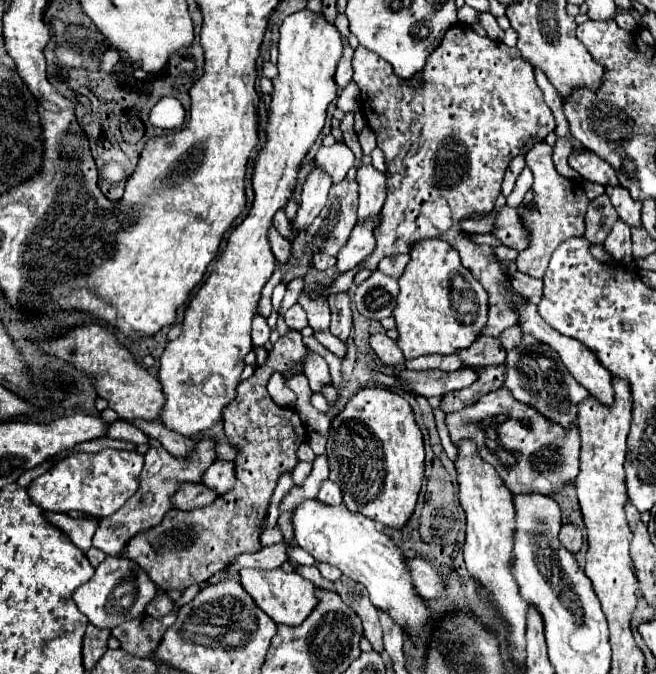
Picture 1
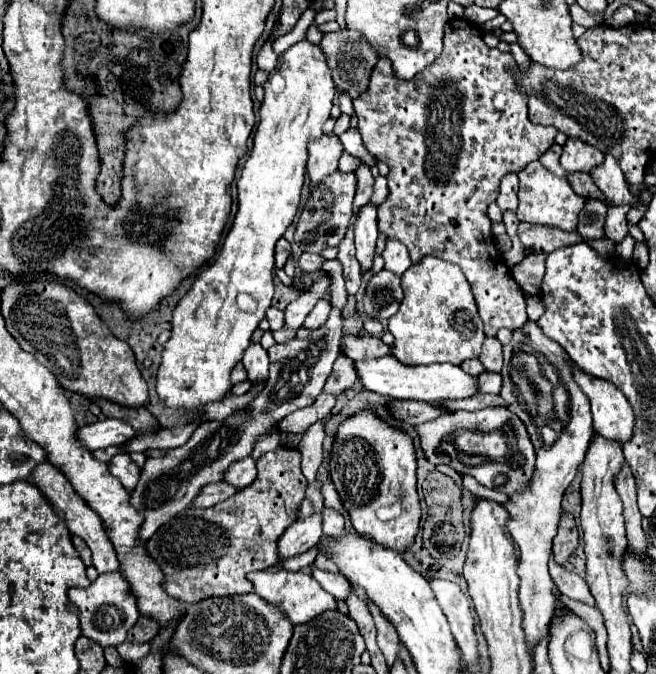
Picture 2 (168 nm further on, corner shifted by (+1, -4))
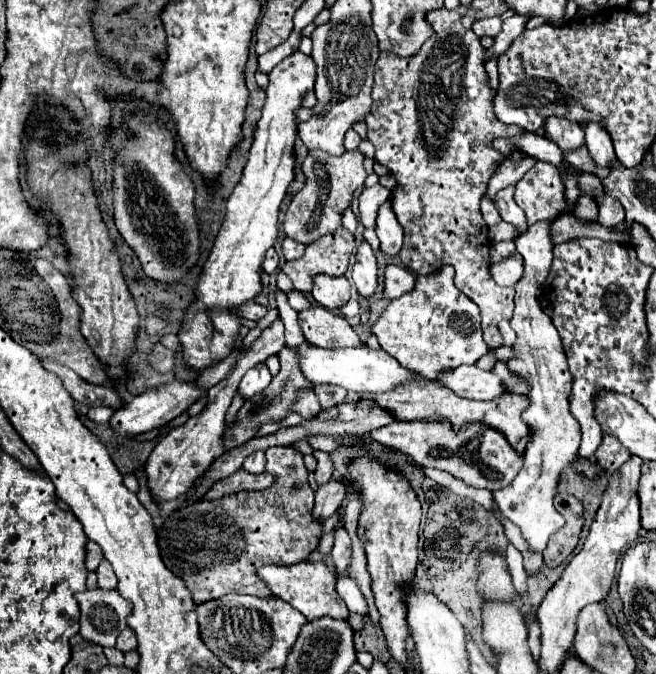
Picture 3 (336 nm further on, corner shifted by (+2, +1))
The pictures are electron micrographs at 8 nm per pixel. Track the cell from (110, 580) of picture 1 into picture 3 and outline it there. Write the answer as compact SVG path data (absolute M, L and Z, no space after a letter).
M92 589L74 593L80 605L80 635L102 647L114 647L116 637L126 629L126 617L132 611L130 601L120 597L118 589Z

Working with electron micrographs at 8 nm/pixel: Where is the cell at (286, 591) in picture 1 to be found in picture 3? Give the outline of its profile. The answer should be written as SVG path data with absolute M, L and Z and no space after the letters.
M302 561L302 563L294 563L290 567L266 565L266 567L260 567L256 573L276 597L290 603L308 621L324 617L324 615L330 615L336 619L348 619L348 609L346 609L344 601L338 597L336 587L334 587L336 585L336 573L334 573L334 569L324 565L322 561Z

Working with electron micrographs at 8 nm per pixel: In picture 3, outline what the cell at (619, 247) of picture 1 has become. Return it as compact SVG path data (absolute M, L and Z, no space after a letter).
M604 195L604 197L598 197L596 203L600 207L600 215L598 215L600 225L606 225L606 227L612 229L612 227L624 223L624 209L618 203L618 199L614 199L610 195Z

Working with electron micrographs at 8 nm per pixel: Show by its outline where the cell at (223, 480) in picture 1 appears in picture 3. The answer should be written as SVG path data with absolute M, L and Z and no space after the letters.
M256 451L252 453L250 457L246 457L242 469L246 469L248 473L264 473L264 465L266 465L266 457L264 457L264 451Z

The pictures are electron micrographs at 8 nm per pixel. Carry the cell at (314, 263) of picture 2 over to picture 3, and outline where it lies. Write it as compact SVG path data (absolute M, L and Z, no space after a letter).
M286 237L284 243L282 243L282 253L284 253L284 257L286 257L288 261L292 261L292 259L296 259L296 257L302 257L304 251L306 251L306 247L304 247L302 243L290 239L290 237Z

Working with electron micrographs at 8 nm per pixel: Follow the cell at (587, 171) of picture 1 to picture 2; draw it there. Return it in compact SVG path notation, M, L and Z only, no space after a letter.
M567 138L567 142L563 144L561 166L567 172L571 172L571 170L591 172L591 168L595 168L599 162L603 162L603 152L587 142L583 142L579 138Z

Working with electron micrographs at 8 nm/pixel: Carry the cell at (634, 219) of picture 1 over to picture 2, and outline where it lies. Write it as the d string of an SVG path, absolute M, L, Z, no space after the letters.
M605 152L605 160L591 170L591 176L603 190L603 194L607 194L607 200L611 200L613 204L637 204L637 200L629 192L629 184L619 168L619 162L609 152Z

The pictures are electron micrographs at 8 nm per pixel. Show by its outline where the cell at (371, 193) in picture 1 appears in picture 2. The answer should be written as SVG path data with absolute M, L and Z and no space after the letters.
M365 204L355 222L355 248L357 262L361 266L361 274L369 272L375 258L375 240L377 240L377 208L373 204Z

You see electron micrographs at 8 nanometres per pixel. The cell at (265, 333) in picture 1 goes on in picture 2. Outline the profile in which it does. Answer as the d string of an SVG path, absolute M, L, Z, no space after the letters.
M251 344L245 350L245 356L241 362L245 366L247 380L251 384L259 384L269 378L269 358L267 358L267 352L261 348L261 344Z

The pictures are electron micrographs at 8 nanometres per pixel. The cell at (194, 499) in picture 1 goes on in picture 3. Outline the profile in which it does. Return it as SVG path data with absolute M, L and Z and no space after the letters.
M238 469L236 473L232 473L230 477L224 477L222 481L216 481L206 493L204 493L204 501L212 501L212 499L220 499L224 495L230 493L238 493L238 491L260 491L272 485L272 475L268 473L260 473L260 475L250 475L244 469Z

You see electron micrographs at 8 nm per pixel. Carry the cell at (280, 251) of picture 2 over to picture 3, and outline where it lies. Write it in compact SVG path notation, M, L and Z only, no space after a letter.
M272 247L272 249L268 249L268 253L266 253L266 259L264 259L264 271L266 273L274 273L276 269L278 269L278 265L280 265L280 261L278 261L278 253L276 253L276 249Z

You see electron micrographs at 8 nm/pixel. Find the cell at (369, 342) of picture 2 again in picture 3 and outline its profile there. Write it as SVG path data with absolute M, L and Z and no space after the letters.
M314 305L312 309L302 311L300 325L304 331L306 341L328 347L328 349L344 349L344 347L362 347L358 333L352 329L352 325L338 313L332 313L330 309L324 309L320 305Z

